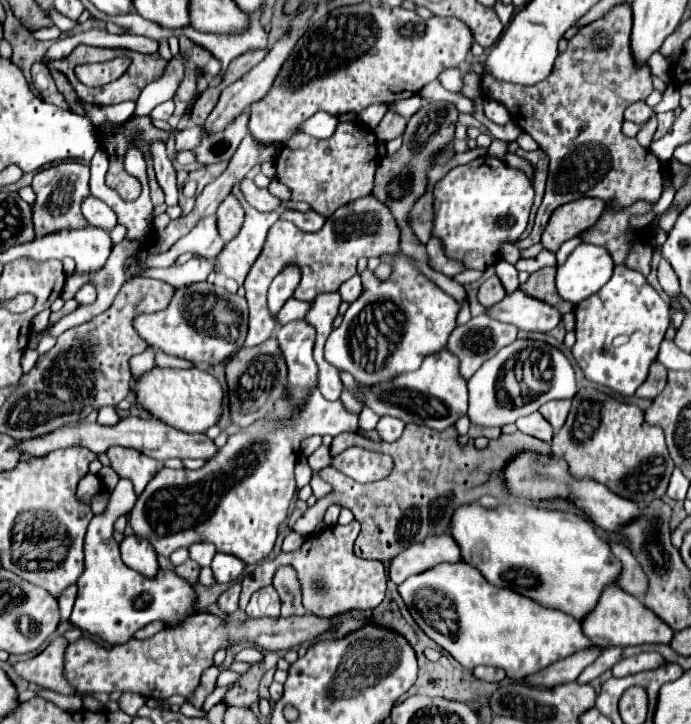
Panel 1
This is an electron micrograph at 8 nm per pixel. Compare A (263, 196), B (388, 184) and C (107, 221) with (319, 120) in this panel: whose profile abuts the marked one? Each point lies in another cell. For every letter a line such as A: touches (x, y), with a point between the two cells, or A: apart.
A: apart
B: apart
C: apart

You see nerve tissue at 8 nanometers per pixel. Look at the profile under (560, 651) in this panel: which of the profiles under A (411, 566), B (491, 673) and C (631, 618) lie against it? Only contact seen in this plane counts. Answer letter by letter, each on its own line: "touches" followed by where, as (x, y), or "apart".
A: touches (430, 568)
B: touches (493, 666)
C: touches (585, 634)

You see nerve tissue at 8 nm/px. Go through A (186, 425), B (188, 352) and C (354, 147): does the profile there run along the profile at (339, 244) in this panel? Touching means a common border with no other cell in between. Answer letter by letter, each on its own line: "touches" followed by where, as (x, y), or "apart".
A: apart
B: touches (247, 320)
C: touches (346, 203)

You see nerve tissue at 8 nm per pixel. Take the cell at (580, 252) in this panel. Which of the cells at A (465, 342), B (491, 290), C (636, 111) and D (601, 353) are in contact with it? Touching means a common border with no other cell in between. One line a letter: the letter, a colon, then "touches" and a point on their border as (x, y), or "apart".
A: apart
B: apart
C: apart
D: touches (600, 289)

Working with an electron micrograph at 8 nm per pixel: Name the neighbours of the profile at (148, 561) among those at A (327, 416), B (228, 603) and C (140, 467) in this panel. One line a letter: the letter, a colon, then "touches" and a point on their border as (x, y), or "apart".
A: touches (148, 542)
B: apart
C: apart

